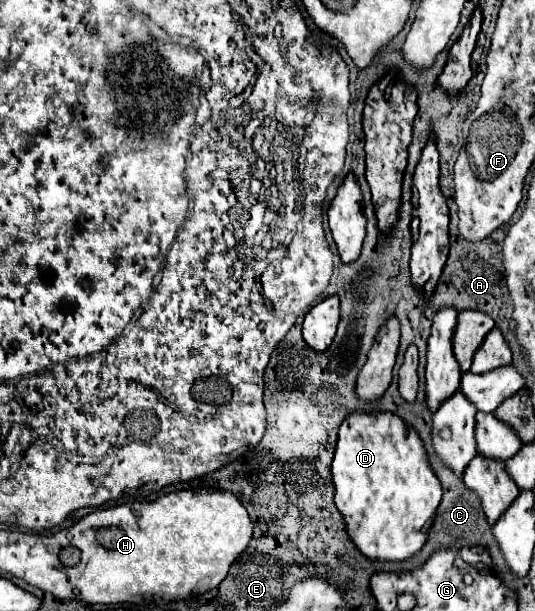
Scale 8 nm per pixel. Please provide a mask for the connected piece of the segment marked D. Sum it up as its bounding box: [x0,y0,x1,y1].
[333,412,441,562]

